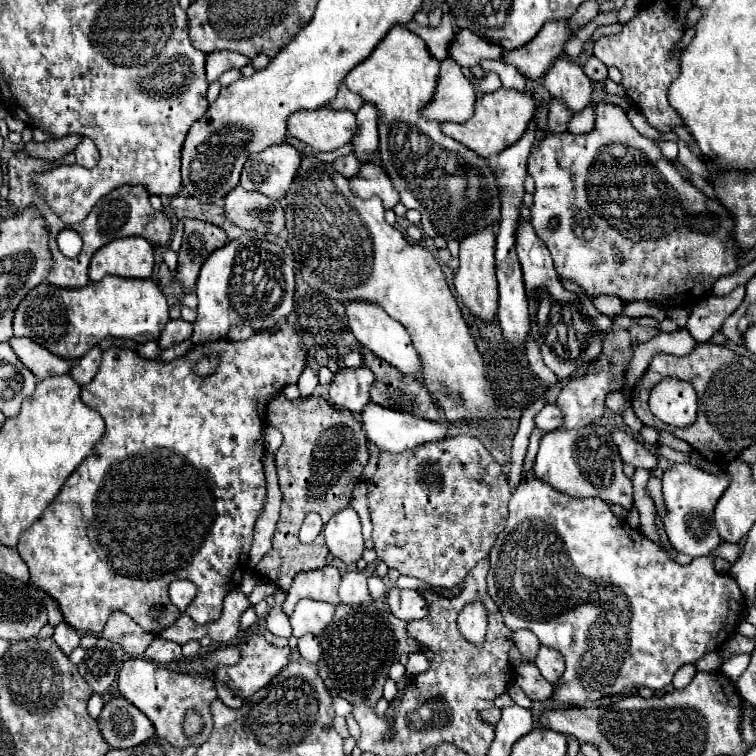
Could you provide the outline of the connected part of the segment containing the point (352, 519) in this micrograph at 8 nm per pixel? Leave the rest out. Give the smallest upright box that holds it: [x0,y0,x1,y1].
[324,506,364,564]

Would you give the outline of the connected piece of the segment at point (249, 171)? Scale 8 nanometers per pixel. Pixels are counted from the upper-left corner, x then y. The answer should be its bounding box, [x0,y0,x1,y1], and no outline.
[240,142,300,200]

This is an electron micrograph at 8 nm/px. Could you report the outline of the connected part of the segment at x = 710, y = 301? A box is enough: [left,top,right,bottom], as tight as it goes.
[686,286,746,342]

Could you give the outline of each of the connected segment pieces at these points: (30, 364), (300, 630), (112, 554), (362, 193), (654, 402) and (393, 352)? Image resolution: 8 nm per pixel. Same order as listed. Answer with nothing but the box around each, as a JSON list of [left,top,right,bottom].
[[8,338,72,380],[290,600,334,638],[16,320,306,636],[350,164,400,208],[648,378,698,426],[346,302,426,386]]

